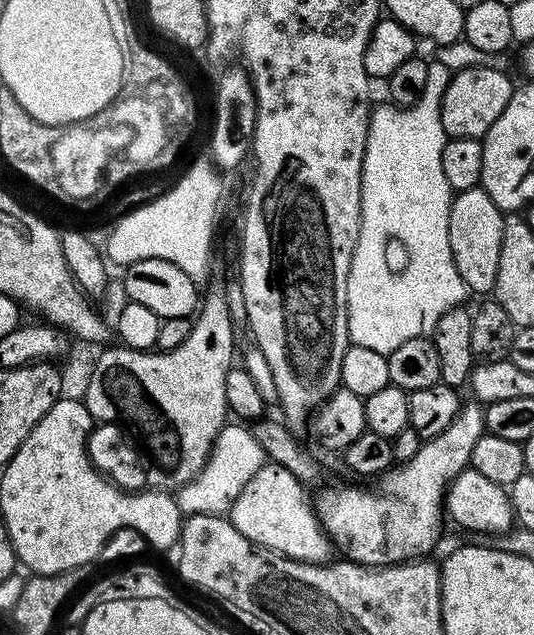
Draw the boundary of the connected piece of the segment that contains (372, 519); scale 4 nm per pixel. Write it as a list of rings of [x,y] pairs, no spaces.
[[[469,401],[462,406],[455,421],[443,429],[443,433],[422,442],[419,453],[415,453],[409,463],[394,466],[380,476],[381,488],[378,491],[372,491],[369,487],[322,486],[316,492],[318,495],[315,495],[315,510],[321,528],[329,536],[332,546],[336,550],[338,547],[348,562],[360,563],[363,567],[391,567],[394,563],[408,563],[428,556],[429,550],[436,545],[437,538],[441,535],[445,492],[452,479],[470,466],[469,458],[475,449],[475,441],[479,441],[483,434],[486,434],[485,412],[476,402]]]

